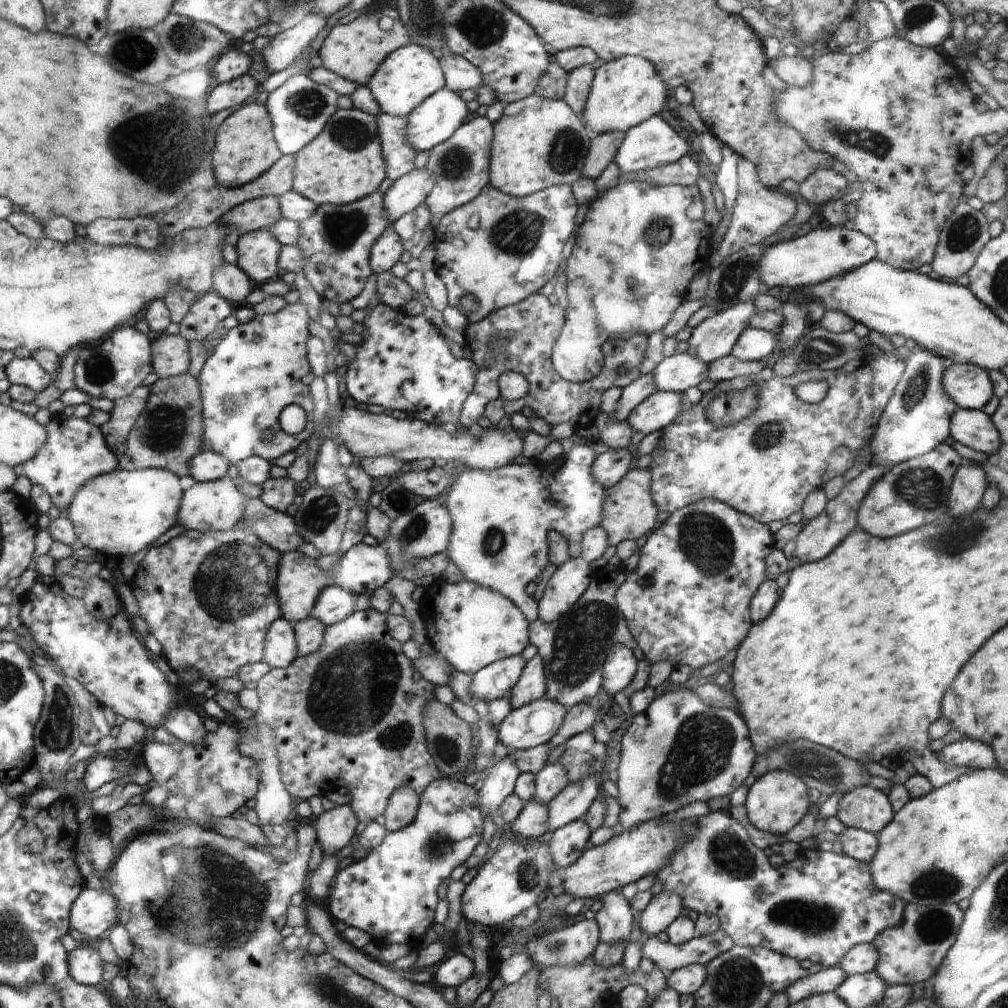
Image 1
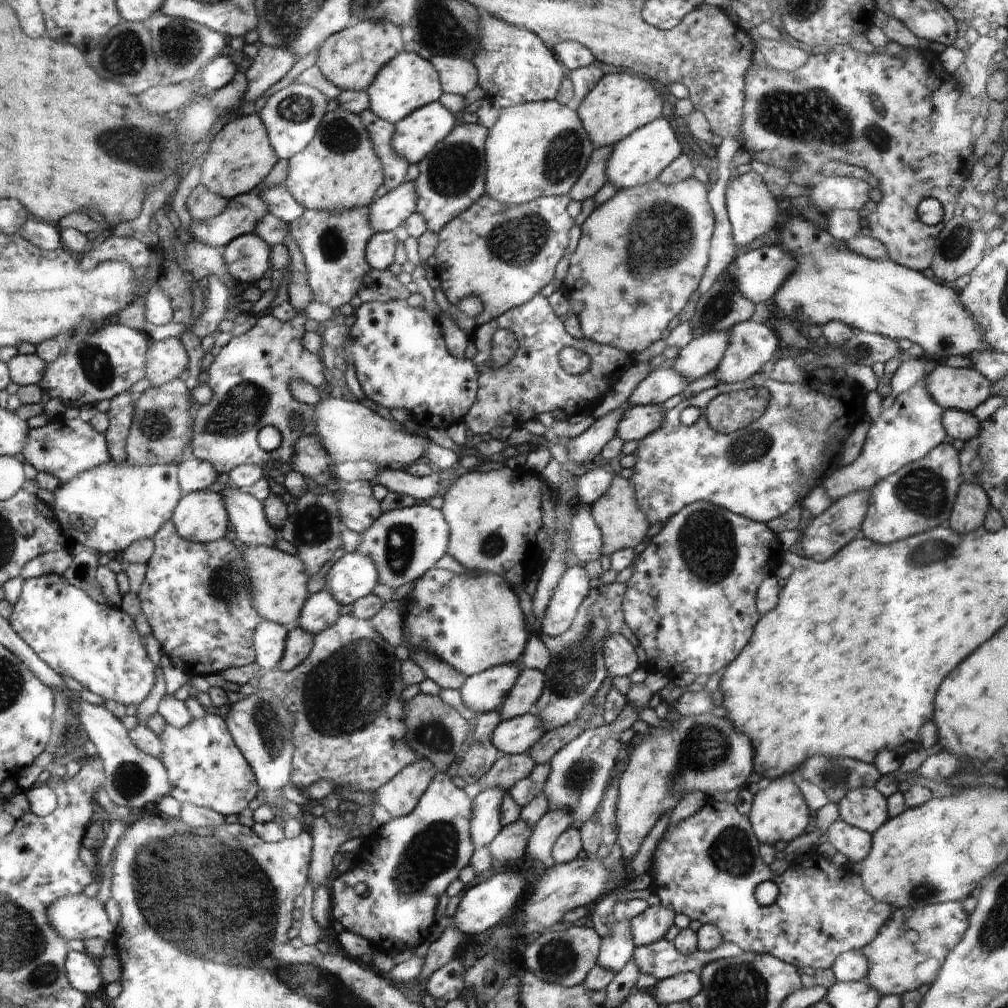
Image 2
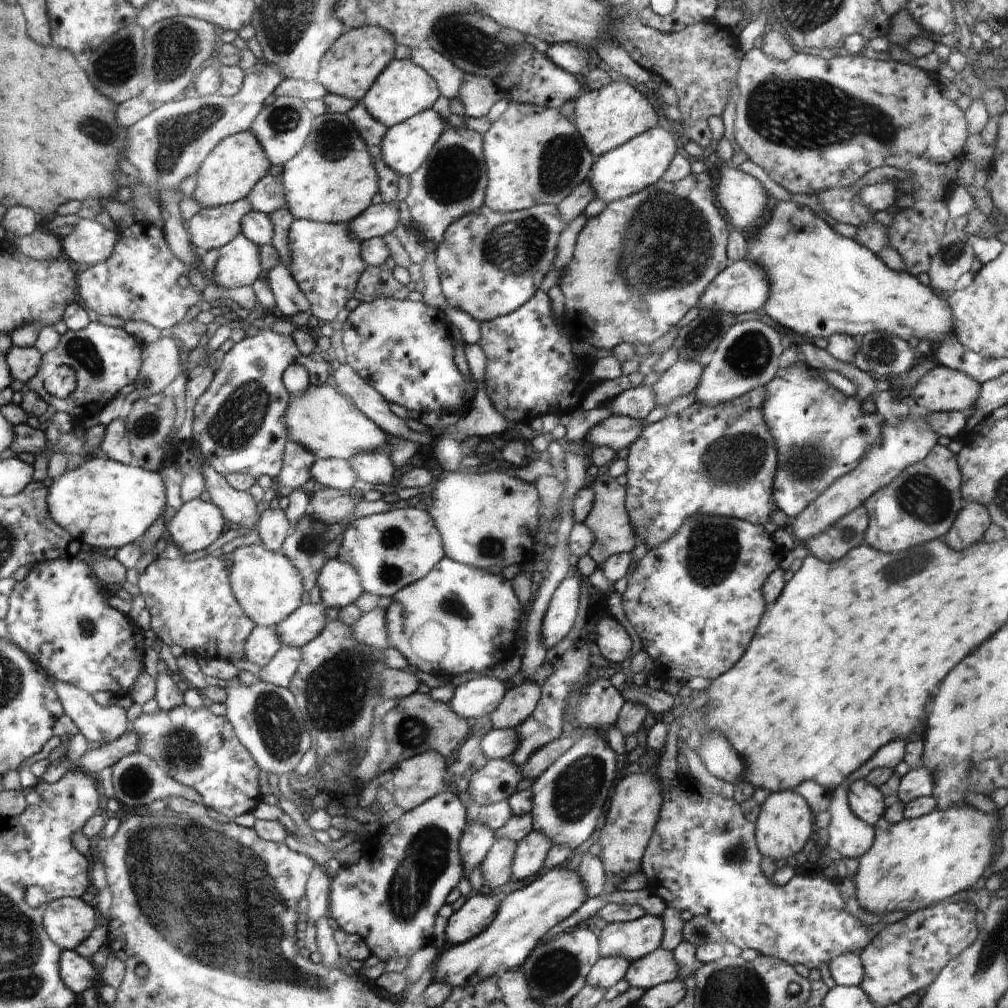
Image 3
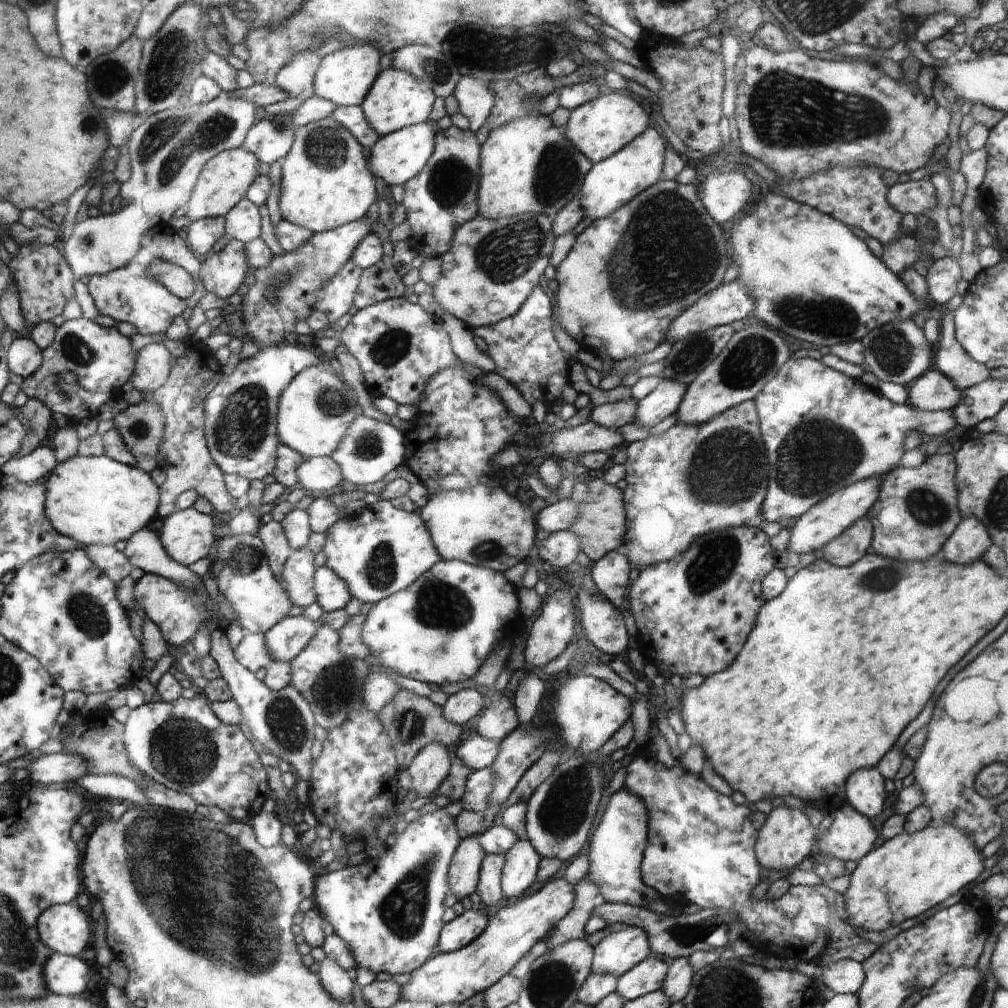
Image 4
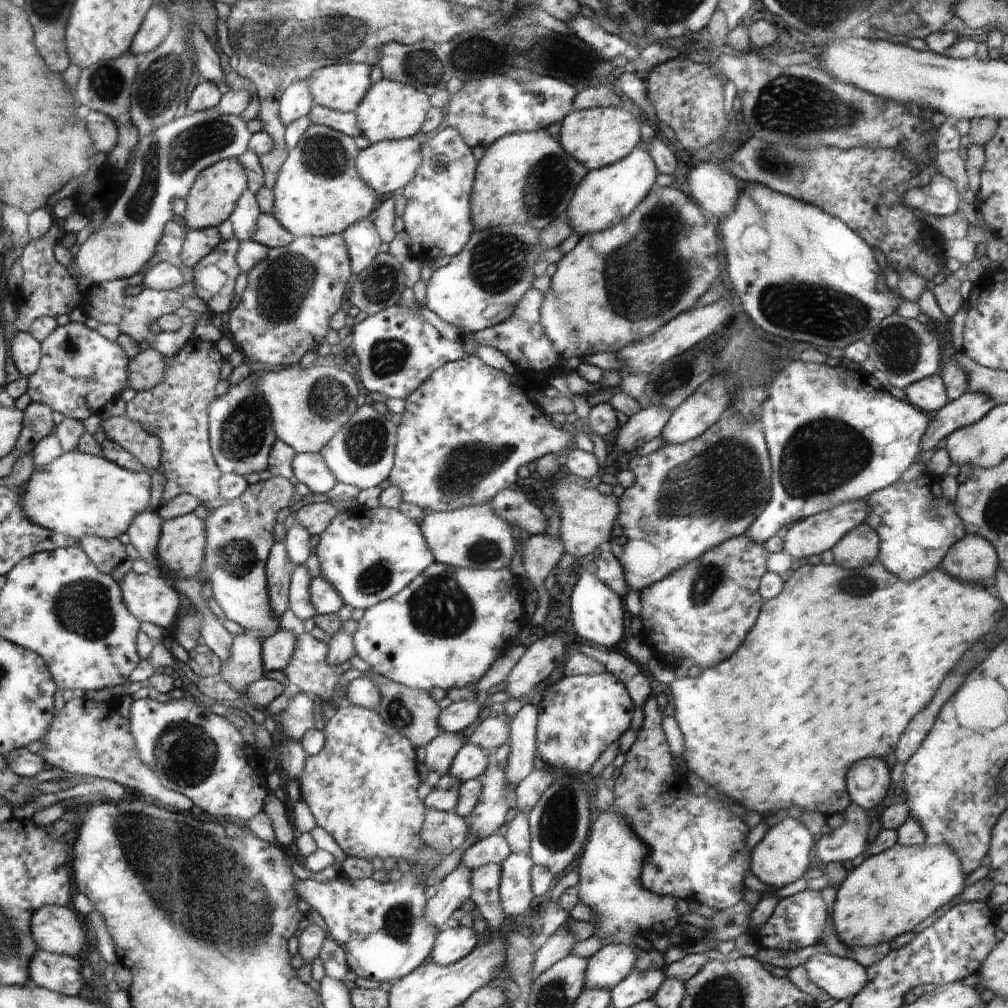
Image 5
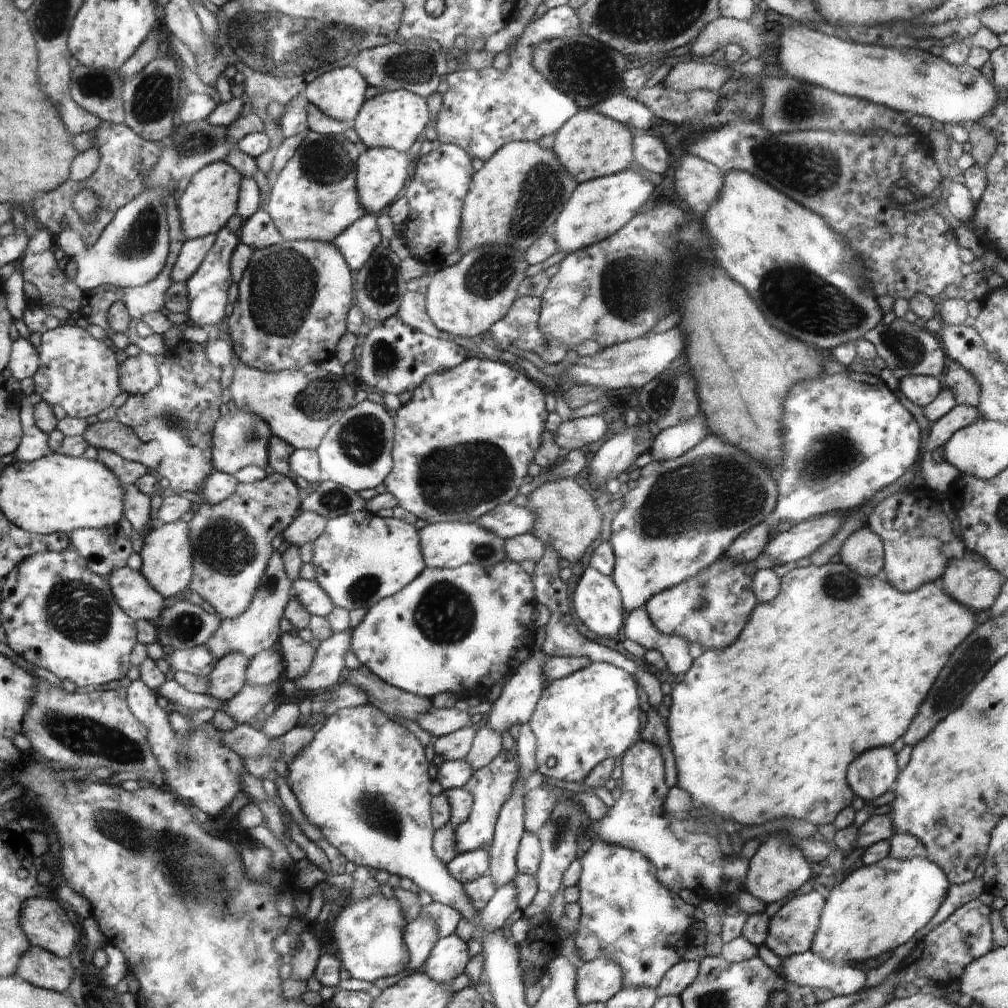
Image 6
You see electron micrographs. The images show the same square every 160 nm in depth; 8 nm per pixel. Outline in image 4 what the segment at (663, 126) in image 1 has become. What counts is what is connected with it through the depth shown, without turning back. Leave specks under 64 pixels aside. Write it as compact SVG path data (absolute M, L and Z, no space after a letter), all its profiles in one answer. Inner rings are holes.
M652 125L620 152L594 165L589 170L579 194L579 203L586 216L603 219L615 210L628 205L633 198L650 186L656 185L663 177L665 154L666 146L660 137L660 129Z

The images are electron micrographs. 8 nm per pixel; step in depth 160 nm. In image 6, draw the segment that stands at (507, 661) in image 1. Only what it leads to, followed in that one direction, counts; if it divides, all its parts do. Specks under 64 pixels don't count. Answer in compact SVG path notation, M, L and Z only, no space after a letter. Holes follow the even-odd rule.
M464 705L451 709L439 709L432 706L428 712L422 713L416 722L435 740L470 726L470 716L466 711L467 708Z

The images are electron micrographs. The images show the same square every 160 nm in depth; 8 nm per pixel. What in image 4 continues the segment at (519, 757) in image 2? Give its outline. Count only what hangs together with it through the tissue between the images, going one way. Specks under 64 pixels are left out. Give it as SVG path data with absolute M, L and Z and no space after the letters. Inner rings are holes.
M491 767L473 770L467 778L465 791L461 798L462 808L483 813L489 804L493 791L495 774Z

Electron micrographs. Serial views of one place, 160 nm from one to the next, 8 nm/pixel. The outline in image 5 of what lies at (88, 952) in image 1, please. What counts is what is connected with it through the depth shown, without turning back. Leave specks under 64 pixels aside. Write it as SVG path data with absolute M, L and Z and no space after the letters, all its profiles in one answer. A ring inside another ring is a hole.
M38 948L29 968L30 980L36 986L42 986L60 994L78 996L84 986L80 976L82 964L70 956L60 956L58 953L50 953Z

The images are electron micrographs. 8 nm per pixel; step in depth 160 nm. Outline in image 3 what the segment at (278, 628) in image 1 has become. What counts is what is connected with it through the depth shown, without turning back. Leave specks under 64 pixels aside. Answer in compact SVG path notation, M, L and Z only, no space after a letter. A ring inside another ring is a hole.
M258 625L245 642L244 659L262 668L273 660L281 647L281 638L275 628Z

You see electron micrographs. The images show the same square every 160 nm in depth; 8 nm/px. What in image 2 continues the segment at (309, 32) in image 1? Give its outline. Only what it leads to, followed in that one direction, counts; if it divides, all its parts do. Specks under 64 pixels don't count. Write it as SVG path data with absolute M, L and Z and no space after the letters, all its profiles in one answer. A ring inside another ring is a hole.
M259 45L258 54L252 61L252 66L246 70L248 90L244 101L256 100L280 81L301 57L286 50L286 47Z

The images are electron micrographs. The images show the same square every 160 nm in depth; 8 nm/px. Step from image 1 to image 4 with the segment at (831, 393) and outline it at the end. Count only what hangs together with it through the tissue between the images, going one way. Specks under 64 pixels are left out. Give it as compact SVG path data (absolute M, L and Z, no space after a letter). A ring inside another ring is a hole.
M754 400L743 402L732 409L725 410L718 416L714 416L712 420L705 422L704 425L684 426L675 424L664 434L659 434L658 436L649 435L644 440L629 443L626 452L627 460L623 467L625 468L625 479L627 482L624 490L627 532L624 544L618 548L618 551L627 556L632 568L638 568L640 571L647 566L664 562L664 560L672 560L674 556L686 552L688 546L694 542L694 538L700 538L704 534L718 531L721 528L741 526L758 528L764 524L764 502L766 496L768 496L769 470L771 468L769 466L768 447L765 445L764 436L762 436L757 405Z

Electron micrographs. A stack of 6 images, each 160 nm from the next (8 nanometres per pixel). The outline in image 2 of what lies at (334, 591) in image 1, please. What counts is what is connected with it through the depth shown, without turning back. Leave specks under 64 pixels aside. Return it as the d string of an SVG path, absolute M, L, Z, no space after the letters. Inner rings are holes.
M322 589L309 596L297 626L317 635L338 620L341 606L327 590Z

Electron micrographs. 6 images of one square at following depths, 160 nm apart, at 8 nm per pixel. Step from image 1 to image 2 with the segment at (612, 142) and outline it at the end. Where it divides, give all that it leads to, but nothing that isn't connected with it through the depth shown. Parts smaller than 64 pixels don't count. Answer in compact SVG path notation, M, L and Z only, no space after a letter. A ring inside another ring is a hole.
M612 144L594 148L593 158L590 158L590 163L586 166L584 176L569 191L567 196L581 203L584 200L588 200L588 198L594 197L607 183L606 166L613 150L614 145Z

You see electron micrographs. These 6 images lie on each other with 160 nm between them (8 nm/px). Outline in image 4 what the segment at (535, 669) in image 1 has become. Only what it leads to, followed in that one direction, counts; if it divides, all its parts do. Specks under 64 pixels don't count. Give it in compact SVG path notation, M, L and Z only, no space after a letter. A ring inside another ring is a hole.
M503 695L496 700L487 700L486 710L481 712L477 732L484 738L499 743L506 738L517 726L519 720L515 703L511 696Z

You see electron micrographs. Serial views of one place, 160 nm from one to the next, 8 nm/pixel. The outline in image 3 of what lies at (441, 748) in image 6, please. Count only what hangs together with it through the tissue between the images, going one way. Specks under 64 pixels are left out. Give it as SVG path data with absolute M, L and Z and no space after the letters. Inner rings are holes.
M426 751L399 763L390 775L396 786L392 796L398 806L409 811L442 791L456 792L456 785L445 781L445 761L442 755Z

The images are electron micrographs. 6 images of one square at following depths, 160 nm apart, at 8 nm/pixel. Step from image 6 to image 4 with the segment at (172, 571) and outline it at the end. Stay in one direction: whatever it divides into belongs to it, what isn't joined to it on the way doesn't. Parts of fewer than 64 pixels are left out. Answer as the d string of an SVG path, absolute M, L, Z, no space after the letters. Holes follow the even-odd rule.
M193 507L176 510L164 519L160 540L177 563L188 567L211 555L208 550L216 540L214 518Z

